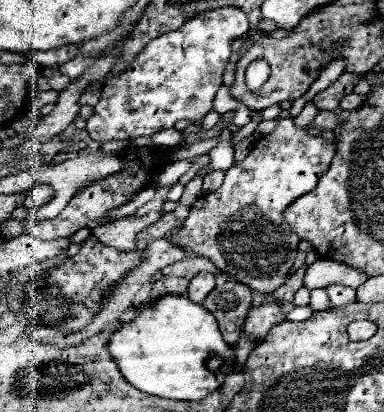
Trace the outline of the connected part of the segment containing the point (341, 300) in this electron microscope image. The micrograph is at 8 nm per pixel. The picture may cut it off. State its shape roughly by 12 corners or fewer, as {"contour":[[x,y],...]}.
{"contour":[[328,286],[330,308],[356,302],[356,290]]}

